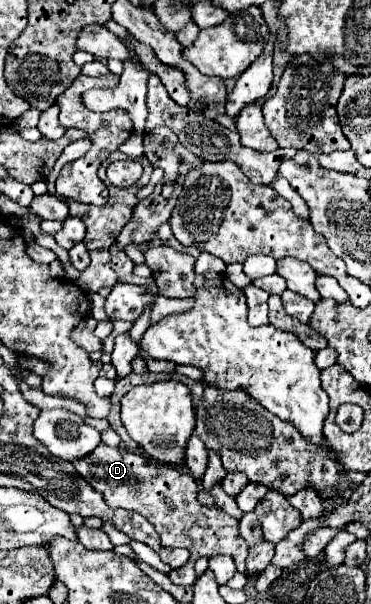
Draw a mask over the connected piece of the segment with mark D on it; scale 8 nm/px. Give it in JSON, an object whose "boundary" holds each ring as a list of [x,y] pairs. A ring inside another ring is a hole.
{"boundary":[[[103,442],[95,448],[95,452],[85,456],[85,460],[77,460],[73,466],[89,484],[93,484],[93,488],[97,488],[97,492],[105,496],[105,502],[111,508],[125,508],[143,514],[155,526],[157,534],[161,536],[161,544],[183,546],[191,552],[189,564],[169,574],[173,584],[183,588],[193,586],[197,578],[193,572],[193,562],[201,556],[211,558],[215,554],[229,554],[235,560],[237,570],[249,578],[245,568],[249,546],[239,536],[239,522],[227,512],[221,512],[221,508],[205,508],[197,500],[197,484],[185,468],[165,466],[149,460],[147,456],[133,454],[125,448],[111,448]]]}

